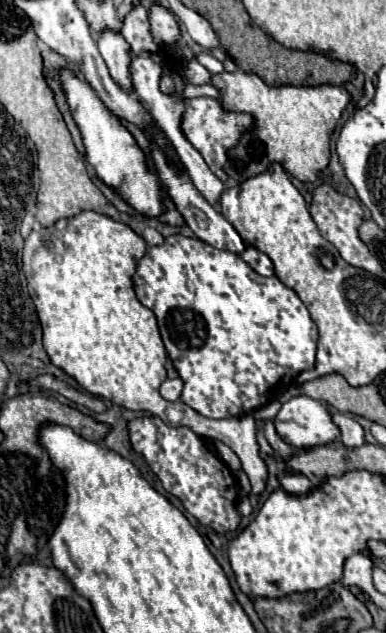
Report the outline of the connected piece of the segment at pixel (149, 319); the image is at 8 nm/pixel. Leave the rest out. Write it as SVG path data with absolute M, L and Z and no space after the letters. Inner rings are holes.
M83 211L69 219L59 219L53 227L41 229L41 243L31 259L31 269L25 271L29 295L35 303L39 323L43 329L43 347L51 359L51 363L59 369L63 369L69 377L73 377L81 389L87 393L109 399L113 397L113 403L119 407L131 409L131 411L147 411L151 415L157 415L167 425L175 427L189 427L193 433L209 439L219 439L225 445L229 445L237 457L241 459L241 467L247 473L251 481L251 493L259 495L265 489L267 479L267 467L265 461L259 457L259 445L255 441L255 419L253 415L241 415L241 417L229 417L229 419L207 419L187 407L185 403L169 403L159 395L159 385L165 381L165 361L167 353L159 335L157 319L151 309L139 303L133 291L131 277L135 273L137 260L145 255L147 243L125 223L113 221L111 217L99 215L95 211ZM169 409L177 409L183 413L183 421L173 423L167 417Z

